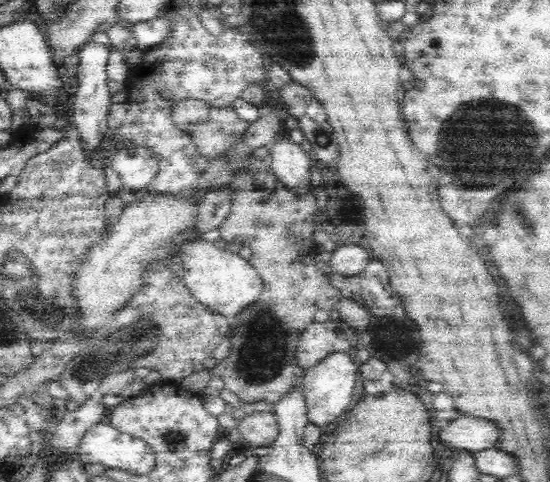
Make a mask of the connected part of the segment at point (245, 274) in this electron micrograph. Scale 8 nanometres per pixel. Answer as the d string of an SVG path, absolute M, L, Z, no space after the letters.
M197 238L185 243L179 249L176 260L182 265L183 272L179 275L186 288L210 313L224 316L231 321L260 296L263 282L255 267L238 253L232 253L216 242Z

